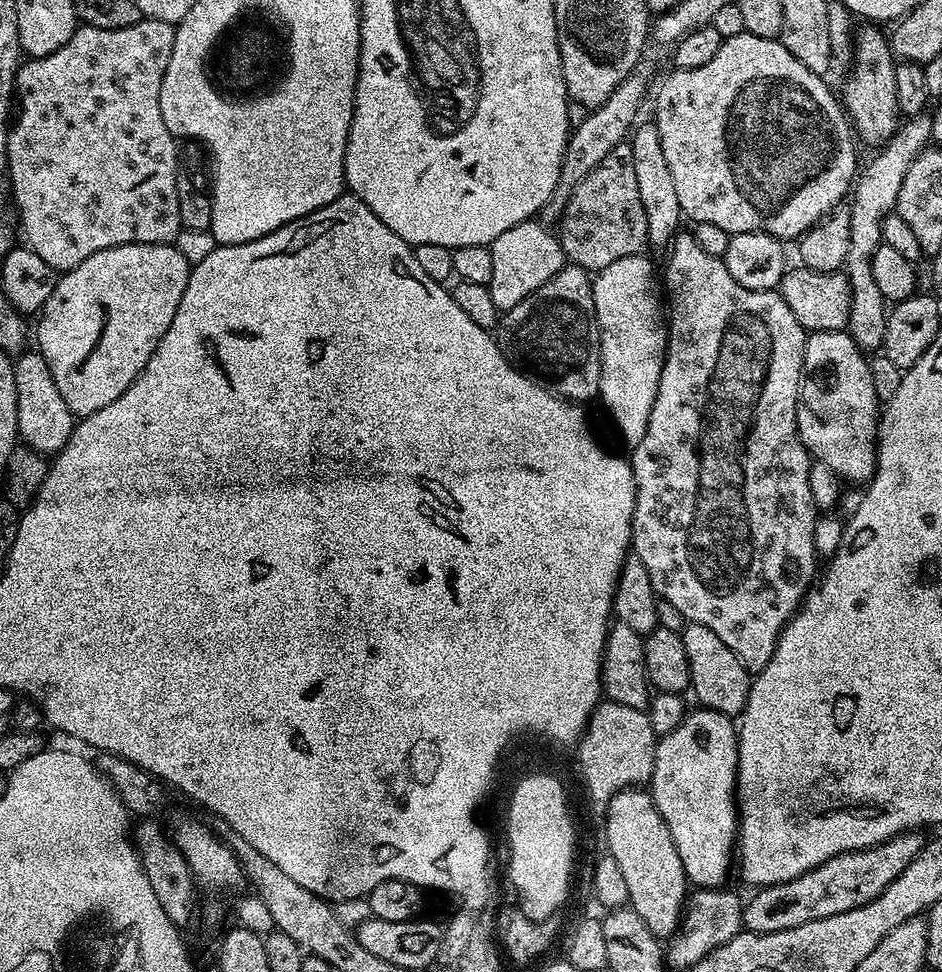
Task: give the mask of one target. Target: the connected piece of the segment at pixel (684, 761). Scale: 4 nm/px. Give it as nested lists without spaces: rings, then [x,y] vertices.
[[[700,706],[689,711],[684,721],[670,734],[659,737],[656,741],[654,774],[650,781],[652,801],[656,804],[658,814],[674,838],[674,850],[682,858],[682,870],[688,875],[689,885],[697,889],[719,888],[725,882],[728,871],[734,868],[734,847],[738,834],[738,813],[736,810],[736,767],[738,758],[738,728],[733,717],[718,710]]]

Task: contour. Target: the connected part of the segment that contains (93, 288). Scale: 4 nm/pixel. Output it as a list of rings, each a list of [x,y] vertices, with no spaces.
[[[123,244],[90,254],[90,258],[86,258],[57,279],[53,293],[38,312],[40,321],[36,324],[35,347],[42,354],[42,358],[46,358],[46,366],[50,366],[50,374],[54,374],[54,386],[58,386],[58,394],[62,394],[62,399],[66,401],[73,417],[83,418],[102,410],[102,406],[110,406],[110,402],[114,402],[114,398],[121,396],[134,382],[134,378],[138,378],[146,362],[150,362],[150,354],[154,354],[158,342],[162,342],[162,334],[166,334],[170,322],[174,322],[174,310],[178,310],[178,302],[182,302],[182,290],[186,290],[189,271],[188,260],[182,258],[182,254],[172,244]]]

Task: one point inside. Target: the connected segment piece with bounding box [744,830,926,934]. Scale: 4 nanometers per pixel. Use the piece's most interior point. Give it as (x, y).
(850, 879)

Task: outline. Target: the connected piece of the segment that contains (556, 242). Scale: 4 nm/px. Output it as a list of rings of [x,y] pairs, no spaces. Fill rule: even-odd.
[[[536,218],[518,222],[518,226],[510,226],[510,230],[494,238],[490,247],[494,258],[494,270],[490,274],[490,282],[487,285],[490,298],[494,298],[494,306],[497,310],[518,306],[522,298],[534,294],[538,286],[554,278],[558,270],[566,267],[566,257],[560,245],[559,235]]]

